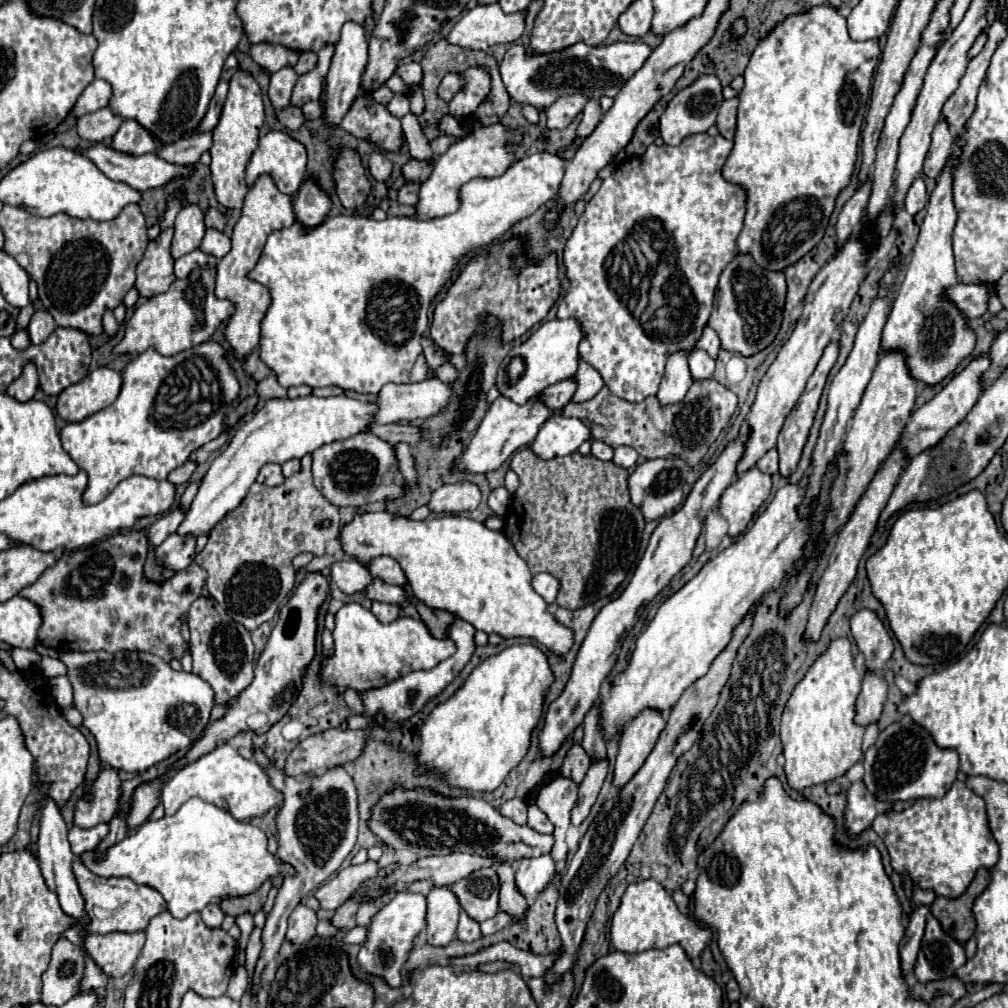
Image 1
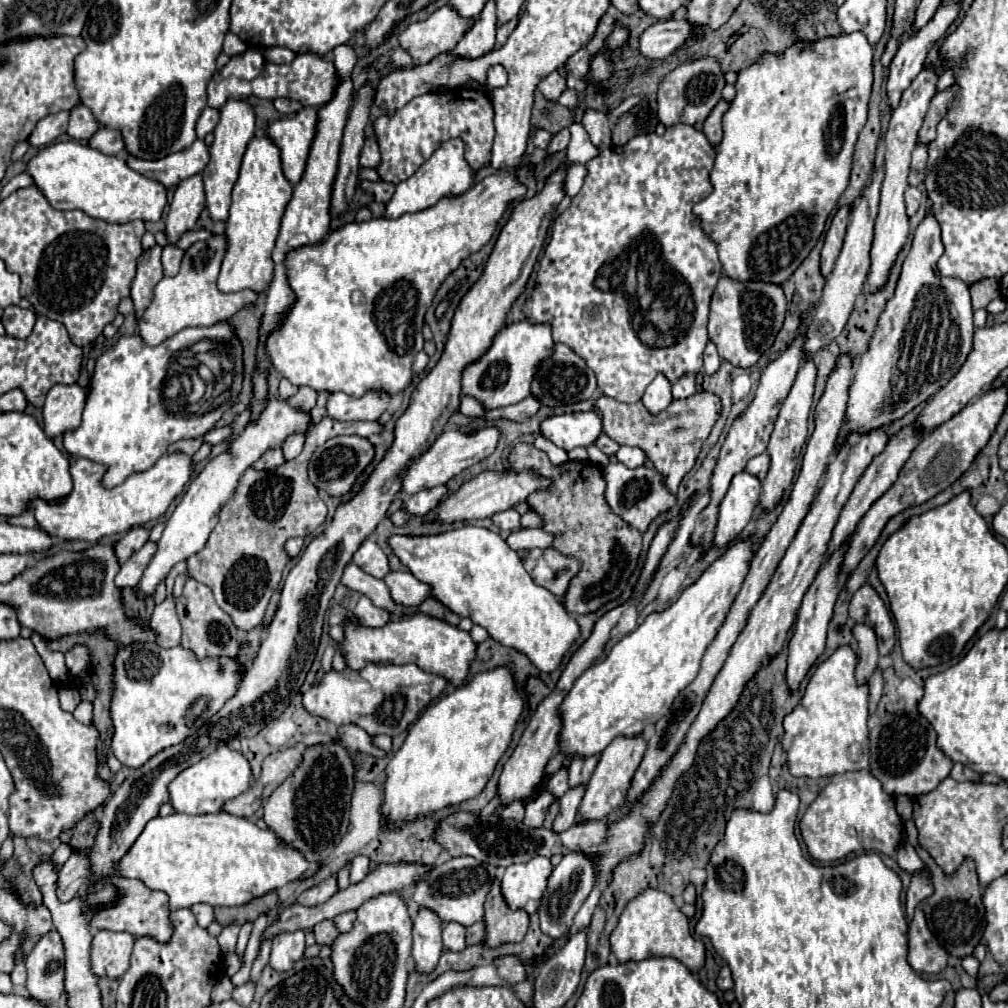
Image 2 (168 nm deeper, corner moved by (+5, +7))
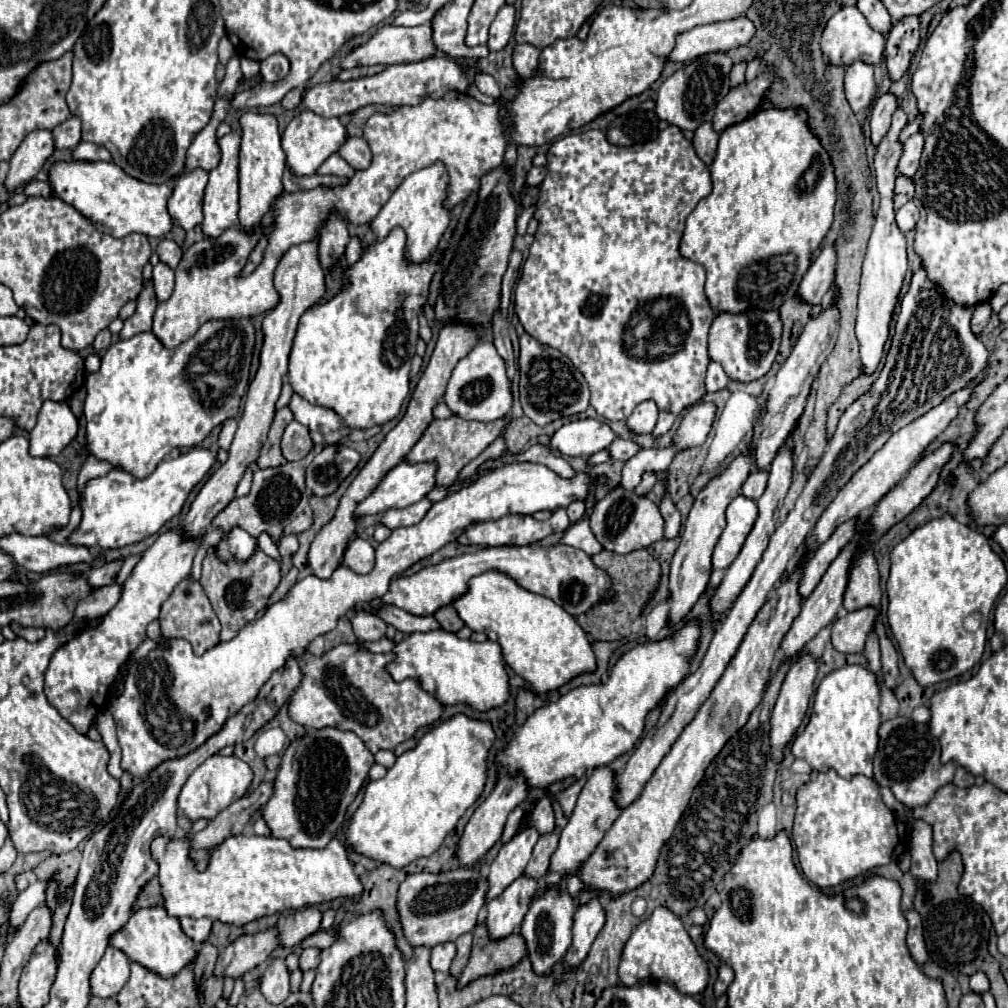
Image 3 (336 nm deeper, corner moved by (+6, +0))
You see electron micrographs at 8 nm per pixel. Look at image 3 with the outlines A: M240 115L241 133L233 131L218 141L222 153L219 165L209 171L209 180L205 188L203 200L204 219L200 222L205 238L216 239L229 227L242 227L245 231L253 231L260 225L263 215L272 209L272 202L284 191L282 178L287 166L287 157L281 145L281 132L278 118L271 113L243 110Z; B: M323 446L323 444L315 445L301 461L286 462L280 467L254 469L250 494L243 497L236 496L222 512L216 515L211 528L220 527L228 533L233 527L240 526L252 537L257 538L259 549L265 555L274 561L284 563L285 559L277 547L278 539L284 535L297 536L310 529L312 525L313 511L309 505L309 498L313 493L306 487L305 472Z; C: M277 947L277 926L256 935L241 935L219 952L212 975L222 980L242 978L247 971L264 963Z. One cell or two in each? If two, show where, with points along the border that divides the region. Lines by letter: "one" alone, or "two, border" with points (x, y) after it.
A: two, border (240, 133), (238, 149), (239, 208), (237, 212), (239, 225)
B: two, border (256, 537), (265, 531), (276, 542)
C: one

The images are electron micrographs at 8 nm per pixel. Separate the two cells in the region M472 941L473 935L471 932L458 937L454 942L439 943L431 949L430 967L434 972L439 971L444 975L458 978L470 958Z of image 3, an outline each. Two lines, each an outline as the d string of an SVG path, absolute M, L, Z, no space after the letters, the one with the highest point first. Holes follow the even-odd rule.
M465 933L454 941L456 945L456 955L447 975L451 975L454 978L458 978L462 974L462 970L466 966L466 962L470 958L470 952L472 948L473 935L471 933Z
M448 941L446 943L439 943L436 947L431 949L430 953L430 967L434 972L447 974L452 961L456 955L456 945L454 942Z

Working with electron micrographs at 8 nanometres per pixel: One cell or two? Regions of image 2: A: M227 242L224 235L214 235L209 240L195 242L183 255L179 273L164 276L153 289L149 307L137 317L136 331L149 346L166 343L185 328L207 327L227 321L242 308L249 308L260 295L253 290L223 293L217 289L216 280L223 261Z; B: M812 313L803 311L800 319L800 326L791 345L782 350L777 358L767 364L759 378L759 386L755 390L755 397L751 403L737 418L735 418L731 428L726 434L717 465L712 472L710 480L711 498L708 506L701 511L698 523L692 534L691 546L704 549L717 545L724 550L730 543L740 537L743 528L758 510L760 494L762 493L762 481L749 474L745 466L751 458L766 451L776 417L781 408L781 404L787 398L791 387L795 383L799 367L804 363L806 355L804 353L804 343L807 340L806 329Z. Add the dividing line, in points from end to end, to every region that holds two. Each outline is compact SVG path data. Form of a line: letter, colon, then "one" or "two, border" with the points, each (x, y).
A: one
B: two, border (744, 470), (739, 471), (730, 480), (718, 504), (712, 544)

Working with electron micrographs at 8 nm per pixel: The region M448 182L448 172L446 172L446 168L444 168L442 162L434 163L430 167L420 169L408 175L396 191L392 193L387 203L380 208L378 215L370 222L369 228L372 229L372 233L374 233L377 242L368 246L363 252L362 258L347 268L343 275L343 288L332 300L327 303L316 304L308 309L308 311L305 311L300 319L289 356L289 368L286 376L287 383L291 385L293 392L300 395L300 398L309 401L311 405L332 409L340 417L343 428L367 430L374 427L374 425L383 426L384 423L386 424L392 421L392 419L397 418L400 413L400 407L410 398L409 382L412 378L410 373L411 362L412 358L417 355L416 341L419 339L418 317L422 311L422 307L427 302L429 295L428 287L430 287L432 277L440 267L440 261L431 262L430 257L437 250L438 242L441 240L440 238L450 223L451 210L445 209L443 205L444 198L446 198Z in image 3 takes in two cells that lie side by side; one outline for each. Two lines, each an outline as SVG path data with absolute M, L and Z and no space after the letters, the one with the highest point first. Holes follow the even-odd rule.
M442 162L434 163L430 167L408 175L369 224L376 240L383 241L392 232L392 229L401 227L406 232L406 261L419 264L430 260L431 255L437 250L440 238L450 223L451 210L445 209L443 205L448 182L448 172L446 172Z
M401 227L392 229L392 232L387 235L383 241L377 241L363 252L362 258L352 266L349 266L343 275L343 288L338 294L333 297L332 300L327 303L316 304L312 308L305 311L302 315L299 325L296 330L296 336L294 337L292 350L289 356L289 368L286 376L287 383L291 385L291 390L300 395L300 398L306 399L311 405L318 405L326 409L332 409L340 420L342 421L343 428L348 429L363 429L367 430L374 425L383 426L384 423L392 421L397 418L400 413L400 407L403 403L410 398L409 382L412 378L411 362L412 358L416 354L416 341L419 339L418 317L428 299L428 287L434 273L440 267L440 261L431 262L426 260L425 263L412 264L408 263L405 259L406 249L406 232Z

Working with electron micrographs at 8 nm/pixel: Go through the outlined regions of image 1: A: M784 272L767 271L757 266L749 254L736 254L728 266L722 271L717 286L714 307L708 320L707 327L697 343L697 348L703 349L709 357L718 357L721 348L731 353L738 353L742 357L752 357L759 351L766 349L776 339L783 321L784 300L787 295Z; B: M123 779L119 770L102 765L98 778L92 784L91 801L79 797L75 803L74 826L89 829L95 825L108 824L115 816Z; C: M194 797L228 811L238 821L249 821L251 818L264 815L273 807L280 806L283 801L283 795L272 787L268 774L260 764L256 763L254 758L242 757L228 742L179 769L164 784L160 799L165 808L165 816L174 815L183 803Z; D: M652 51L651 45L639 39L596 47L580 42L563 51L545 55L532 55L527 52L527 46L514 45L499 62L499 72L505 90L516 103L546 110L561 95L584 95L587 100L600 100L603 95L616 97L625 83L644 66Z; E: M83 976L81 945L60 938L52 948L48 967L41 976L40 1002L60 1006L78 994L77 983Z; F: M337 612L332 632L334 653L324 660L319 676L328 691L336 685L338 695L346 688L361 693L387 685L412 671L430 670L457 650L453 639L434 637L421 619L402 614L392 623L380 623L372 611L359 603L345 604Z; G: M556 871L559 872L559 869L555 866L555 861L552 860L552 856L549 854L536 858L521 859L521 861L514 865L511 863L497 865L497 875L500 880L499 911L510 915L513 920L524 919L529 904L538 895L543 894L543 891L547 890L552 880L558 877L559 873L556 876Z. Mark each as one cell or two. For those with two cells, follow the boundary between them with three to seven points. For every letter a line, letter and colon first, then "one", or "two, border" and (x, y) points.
A: two, border (707, 326), (718, 336), (721, 347)
B: one
C: one
D: one
E: one
F: one
G: two, border (514, 865), (515, 888), (529, 903)

